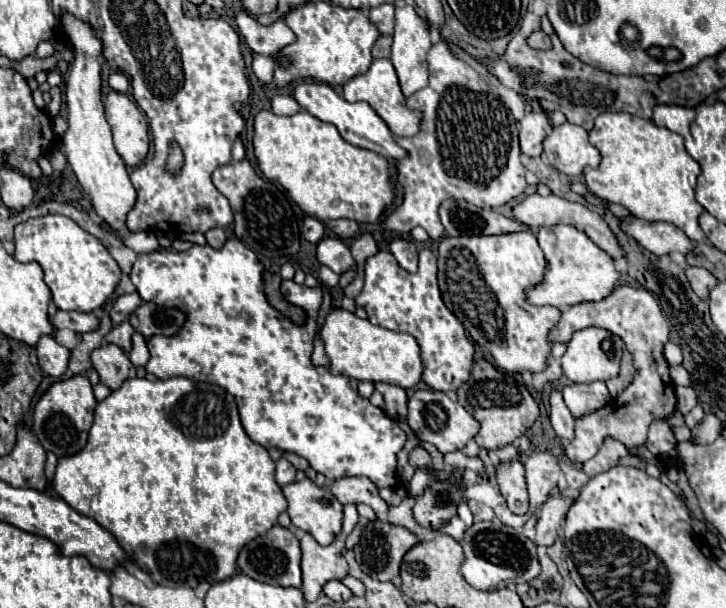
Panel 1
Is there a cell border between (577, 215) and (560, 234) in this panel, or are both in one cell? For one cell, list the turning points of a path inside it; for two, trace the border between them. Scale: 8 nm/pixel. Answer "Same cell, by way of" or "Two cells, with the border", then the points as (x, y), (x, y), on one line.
Two cells, with the border (536, 232), (542, 226), (555, 226), (556, 224), (574, 226), (579, 231), (584, 232), (596, 246), (605, 250), (615, 259)

